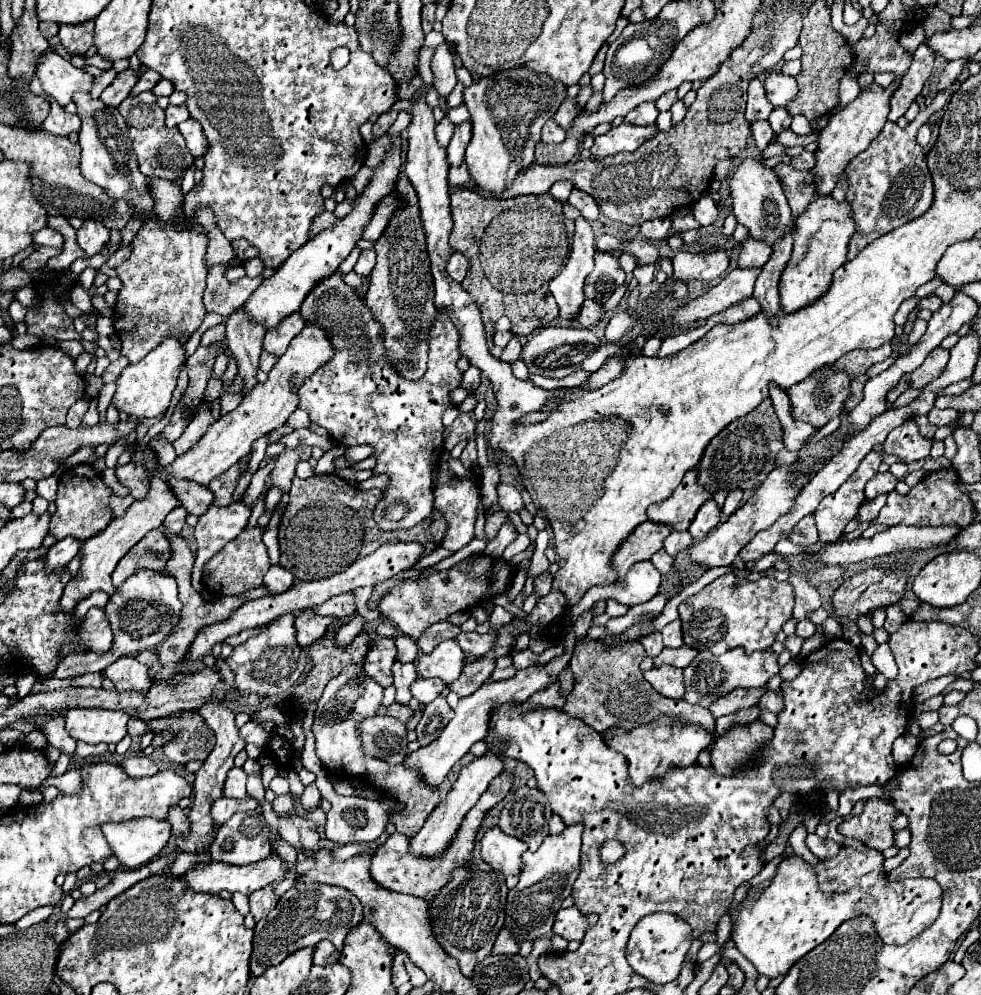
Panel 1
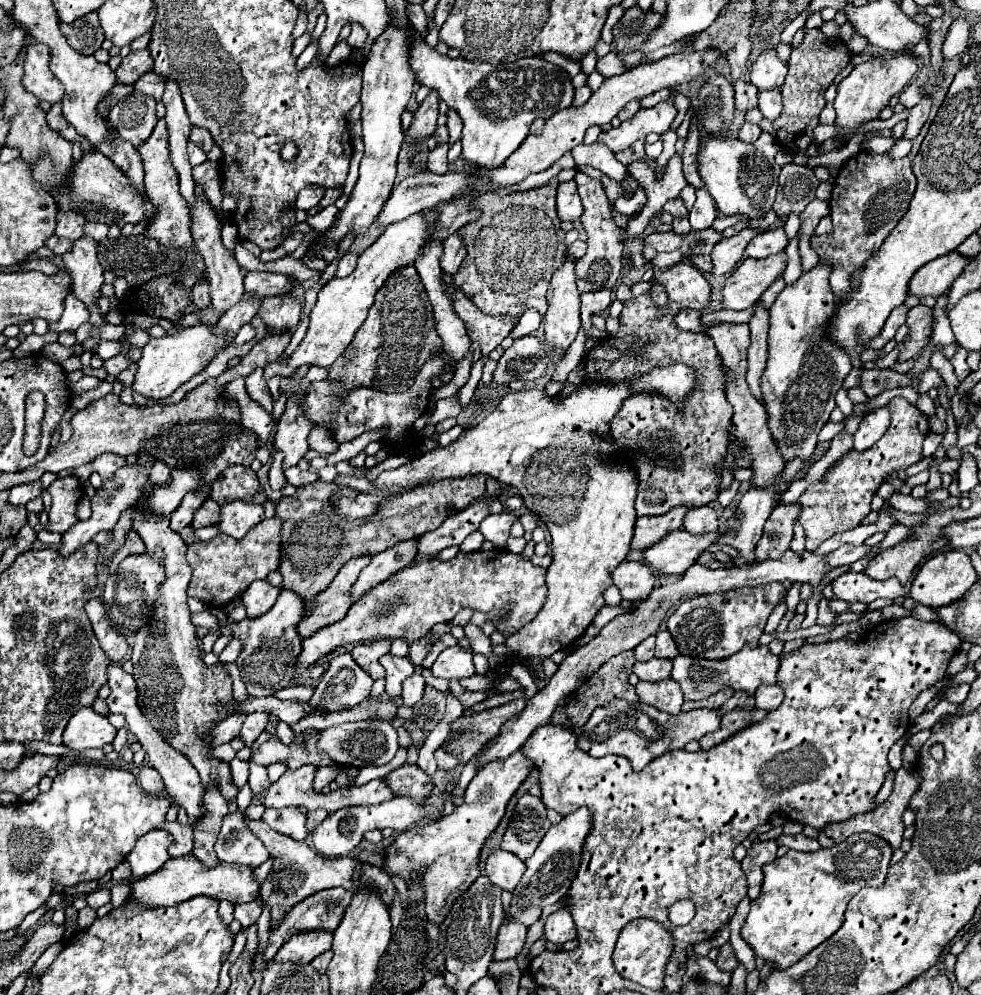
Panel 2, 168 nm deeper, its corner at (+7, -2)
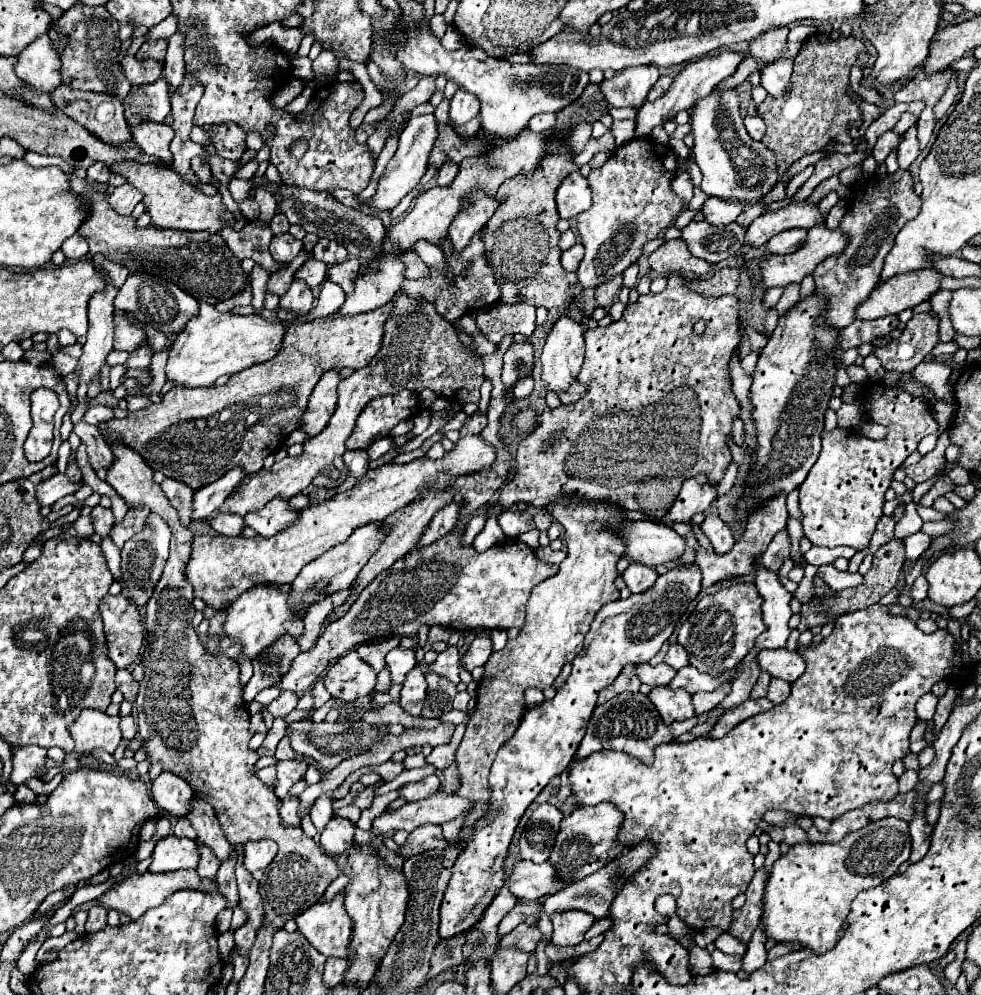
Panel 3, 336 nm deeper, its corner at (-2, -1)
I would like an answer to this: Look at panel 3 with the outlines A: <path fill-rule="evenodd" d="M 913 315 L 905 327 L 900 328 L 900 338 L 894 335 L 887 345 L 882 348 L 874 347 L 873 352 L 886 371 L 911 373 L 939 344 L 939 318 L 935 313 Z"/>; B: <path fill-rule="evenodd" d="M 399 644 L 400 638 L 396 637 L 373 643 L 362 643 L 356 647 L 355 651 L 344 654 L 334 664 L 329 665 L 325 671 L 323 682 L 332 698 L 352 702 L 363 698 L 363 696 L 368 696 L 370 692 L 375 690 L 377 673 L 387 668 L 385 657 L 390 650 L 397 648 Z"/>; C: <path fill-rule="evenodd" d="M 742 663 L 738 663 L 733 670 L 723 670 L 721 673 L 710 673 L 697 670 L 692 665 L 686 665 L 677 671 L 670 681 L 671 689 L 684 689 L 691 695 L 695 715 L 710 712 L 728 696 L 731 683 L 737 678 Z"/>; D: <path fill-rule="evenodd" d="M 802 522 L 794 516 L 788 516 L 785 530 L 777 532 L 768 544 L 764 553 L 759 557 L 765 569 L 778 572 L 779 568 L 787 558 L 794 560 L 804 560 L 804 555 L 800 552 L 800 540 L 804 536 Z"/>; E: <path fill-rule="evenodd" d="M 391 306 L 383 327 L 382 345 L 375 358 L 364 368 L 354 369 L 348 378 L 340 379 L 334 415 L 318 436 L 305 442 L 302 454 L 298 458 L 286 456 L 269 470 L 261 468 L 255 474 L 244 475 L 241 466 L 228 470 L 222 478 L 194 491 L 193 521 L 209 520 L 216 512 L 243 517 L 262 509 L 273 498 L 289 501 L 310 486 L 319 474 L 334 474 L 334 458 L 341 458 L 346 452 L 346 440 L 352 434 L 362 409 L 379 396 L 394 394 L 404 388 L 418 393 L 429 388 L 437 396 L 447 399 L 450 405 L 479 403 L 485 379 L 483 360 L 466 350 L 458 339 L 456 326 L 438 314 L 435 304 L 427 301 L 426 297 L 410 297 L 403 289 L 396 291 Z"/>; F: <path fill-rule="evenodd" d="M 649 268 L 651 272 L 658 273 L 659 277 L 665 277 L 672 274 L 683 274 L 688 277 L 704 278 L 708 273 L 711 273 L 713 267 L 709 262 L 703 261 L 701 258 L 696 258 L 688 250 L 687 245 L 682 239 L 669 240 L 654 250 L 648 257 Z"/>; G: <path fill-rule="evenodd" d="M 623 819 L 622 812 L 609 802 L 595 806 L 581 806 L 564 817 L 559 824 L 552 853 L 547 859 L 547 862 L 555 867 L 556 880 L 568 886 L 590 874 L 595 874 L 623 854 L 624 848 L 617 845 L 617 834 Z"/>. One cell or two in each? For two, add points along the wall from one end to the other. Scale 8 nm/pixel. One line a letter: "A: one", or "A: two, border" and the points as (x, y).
A: one
B: two, border (355, 650), (358, 656), (376, 673)
C: two, border (730, 683), (725, 682), (711, 691), (697, 691), (690, 694)
D: two, border (787, 529), (791, 542), (791, 550), (789, 552), (791, 557)
E: two, border (245, 475), (219, 505), (218, 511)
F: one
G: one

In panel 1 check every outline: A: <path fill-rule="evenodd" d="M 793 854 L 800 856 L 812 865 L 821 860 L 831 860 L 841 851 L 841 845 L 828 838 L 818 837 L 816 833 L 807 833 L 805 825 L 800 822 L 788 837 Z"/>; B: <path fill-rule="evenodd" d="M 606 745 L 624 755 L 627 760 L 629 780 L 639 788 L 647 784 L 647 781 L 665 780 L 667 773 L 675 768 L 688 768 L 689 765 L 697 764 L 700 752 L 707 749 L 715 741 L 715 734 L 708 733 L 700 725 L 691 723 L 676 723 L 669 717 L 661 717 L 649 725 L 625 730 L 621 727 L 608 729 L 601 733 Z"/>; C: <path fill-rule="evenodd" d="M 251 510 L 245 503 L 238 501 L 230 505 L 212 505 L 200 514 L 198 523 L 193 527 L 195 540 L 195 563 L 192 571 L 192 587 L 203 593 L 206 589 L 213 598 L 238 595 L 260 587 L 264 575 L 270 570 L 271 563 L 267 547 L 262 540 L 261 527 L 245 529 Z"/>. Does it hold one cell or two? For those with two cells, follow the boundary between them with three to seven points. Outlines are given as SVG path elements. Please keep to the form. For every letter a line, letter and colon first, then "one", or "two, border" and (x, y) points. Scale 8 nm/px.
A: two, border (809, 834), (805, 838), (805, 844), (821, 859)
B: one
C: two, border (243, 530), (203, 566), (201, 580), (205, 588)

